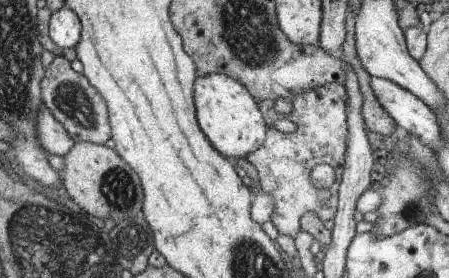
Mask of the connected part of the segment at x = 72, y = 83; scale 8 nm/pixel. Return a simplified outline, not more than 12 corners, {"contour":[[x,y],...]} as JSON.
{"contour":[[63,54],[42,102],[74,142],[111,138],[107,101]]}

